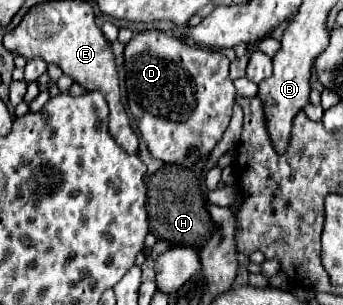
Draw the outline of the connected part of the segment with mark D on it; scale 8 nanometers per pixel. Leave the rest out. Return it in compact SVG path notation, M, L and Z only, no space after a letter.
M158 29L136 33L126 43L124 67L126 67L128 109L152 157L164 163L184 163L188 149L192 147L198 149L202 157L210 155L210 151L220 141L232 117L236 89L228 77L228 65L230 61L224 53L214 51L214 49L202 49L196 45L186 45L174 35L168 35Z

